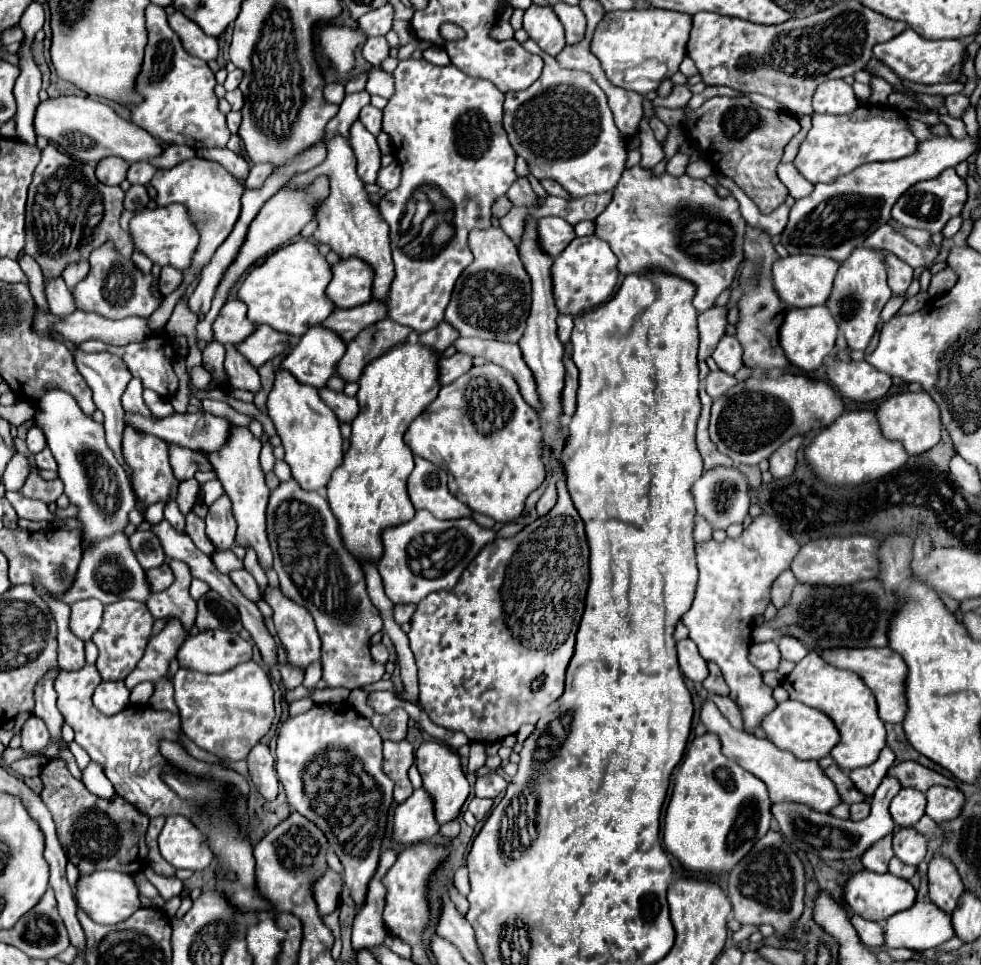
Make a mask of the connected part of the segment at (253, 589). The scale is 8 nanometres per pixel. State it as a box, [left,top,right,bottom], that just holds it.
[229,569,261,601]

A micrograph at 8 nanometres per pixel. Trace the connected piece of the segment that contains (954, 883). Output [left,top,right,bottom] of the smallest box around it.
[929,855,965,913]

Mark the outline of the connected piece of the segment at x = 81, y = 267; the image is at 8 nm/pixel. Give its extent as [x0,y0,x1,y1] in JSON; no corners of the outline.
[63,261,89,291]

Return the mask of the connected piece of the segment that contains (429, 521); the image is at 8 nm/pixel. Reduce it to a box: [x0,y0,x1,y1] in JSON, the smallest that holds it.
[377,511,495,603]

